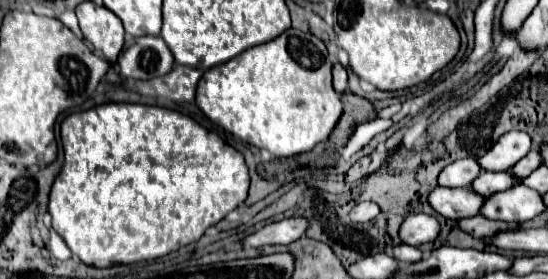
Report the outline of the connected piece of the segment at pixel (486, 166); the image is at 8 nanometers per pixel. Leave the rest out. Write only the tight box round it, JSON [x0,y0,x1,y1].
[479,132,531,172]

